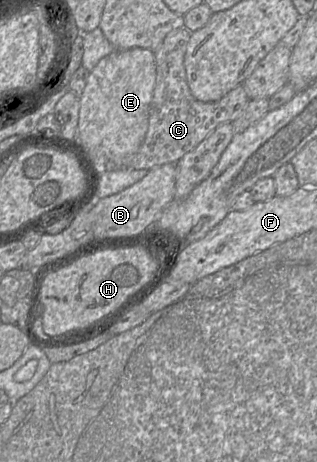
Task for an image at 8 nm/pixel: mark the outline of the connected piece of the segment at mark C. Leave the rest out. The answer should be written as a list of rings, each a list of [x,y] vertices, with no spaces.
[[[181,27],[169,32],[155,50],[156,80],[151,102],[149,127],[138,152],[121,165],[123,168],[151,169],[166,163],[176,163],[193,150],[218,125],[236,120],[250,98],[241,84],[215,102],[201,102],[194,98],[187,84],[184,65],[191,32]]]

